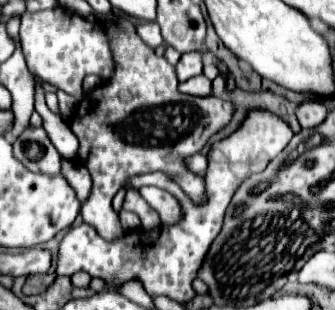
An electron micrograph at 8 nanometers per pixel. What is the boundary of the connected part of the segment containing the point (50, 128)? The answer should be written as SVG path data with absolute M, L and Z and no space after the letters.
M36 86L36 112L42 116L42 126L48 132L50 142L54 144L54 148L66 158L66 160L76 160L76 152L78 152L78 140L72 134L72 130L60 120L60 116L52 114L44 102L44 90L40 86Z

